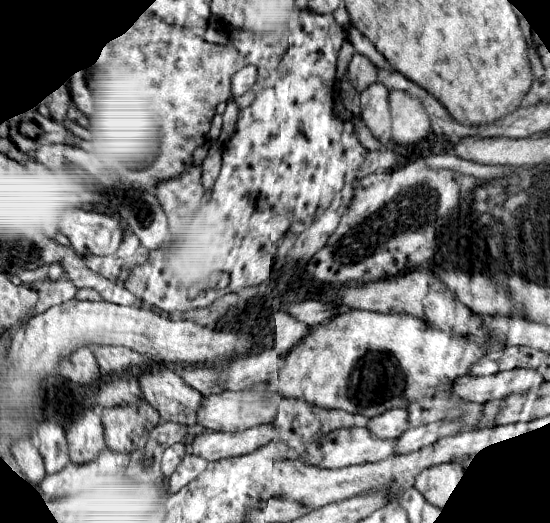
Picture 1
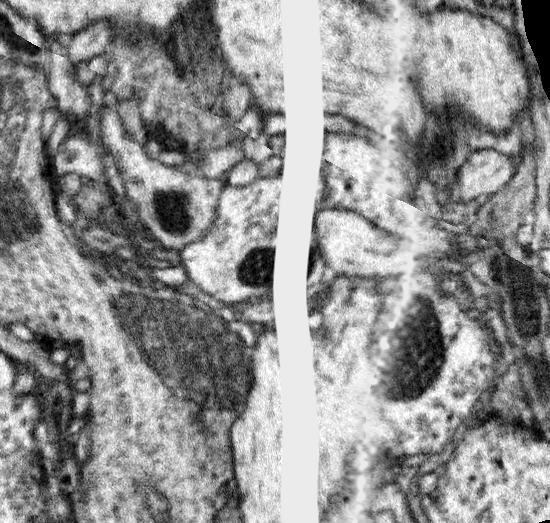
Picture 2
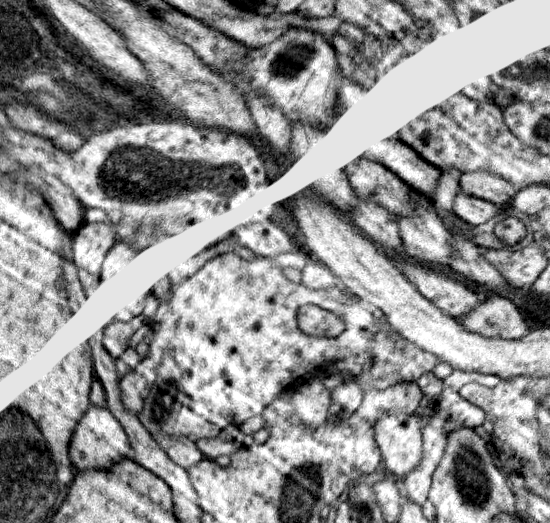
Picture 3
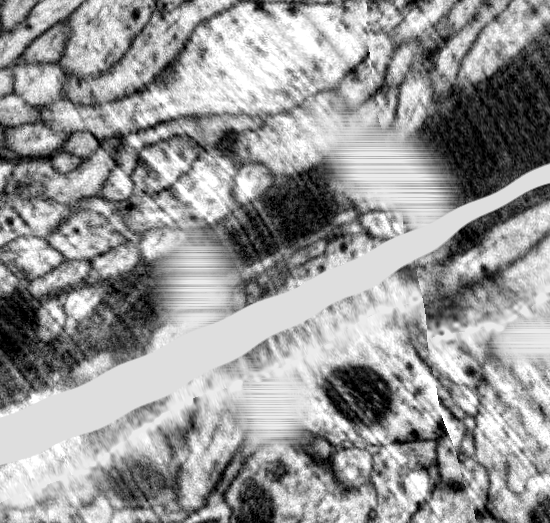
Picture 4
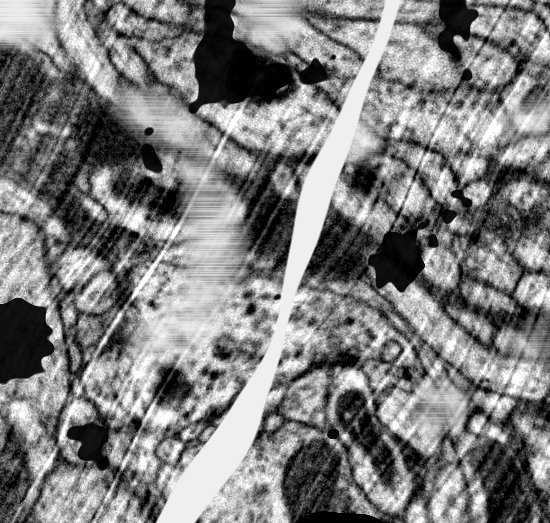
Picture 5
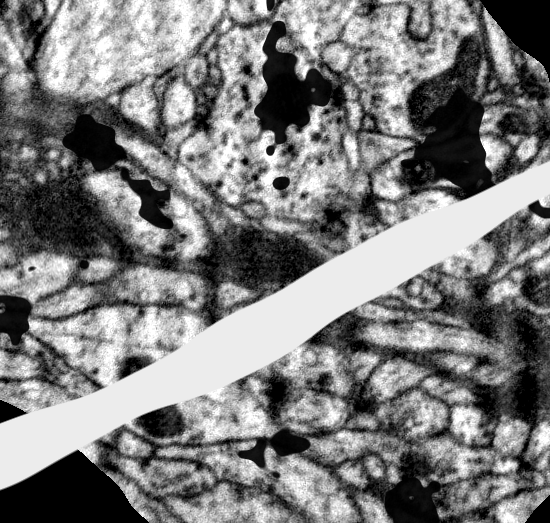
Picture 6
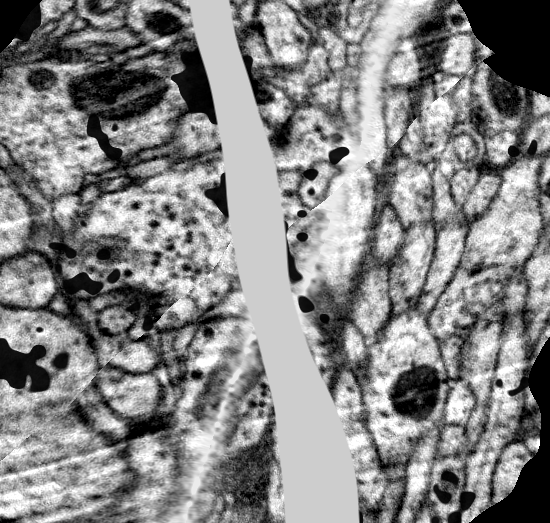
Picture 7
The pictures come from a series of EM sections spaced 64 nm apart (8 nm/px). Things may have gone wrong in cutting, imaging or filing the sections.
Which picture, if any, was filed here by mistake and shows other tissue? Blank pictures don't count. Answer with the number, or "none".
2

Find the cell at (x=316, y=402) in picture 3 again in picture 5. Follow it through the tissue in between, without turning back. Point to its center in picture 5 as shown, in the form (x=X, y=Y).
(x=305, y=401)

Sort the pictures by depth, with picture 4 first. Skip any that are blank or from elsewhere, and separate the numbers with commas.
4, 6, 5, 1, 7, 3

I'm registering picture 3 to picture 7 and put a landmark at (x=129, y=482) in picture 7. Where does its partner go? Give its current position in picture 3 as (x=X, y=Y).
(x=30, y=195)

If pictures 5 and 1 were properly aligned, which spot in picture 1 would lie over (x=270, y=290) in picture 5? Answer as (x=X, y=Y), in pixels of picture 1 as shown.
(x=254, y=265)

